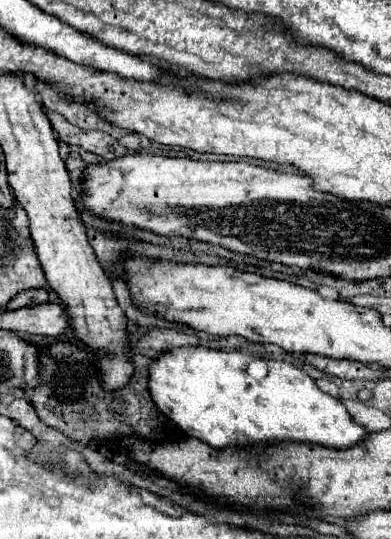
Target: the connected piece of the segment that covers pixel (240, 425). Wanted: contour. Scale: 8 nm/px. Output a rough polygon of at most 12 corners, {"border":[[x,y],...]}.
{"border":[[174,347],[156,407],[214,449],[368,431],[286,361]]}

